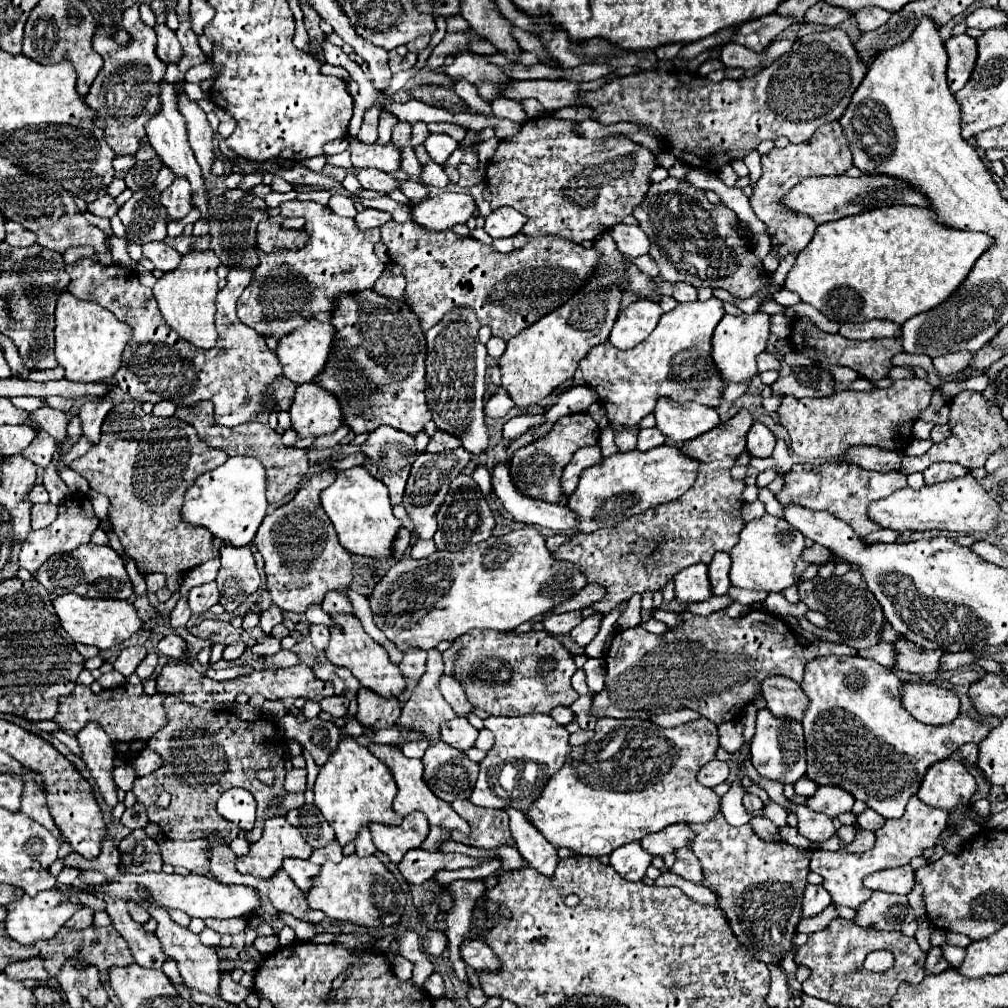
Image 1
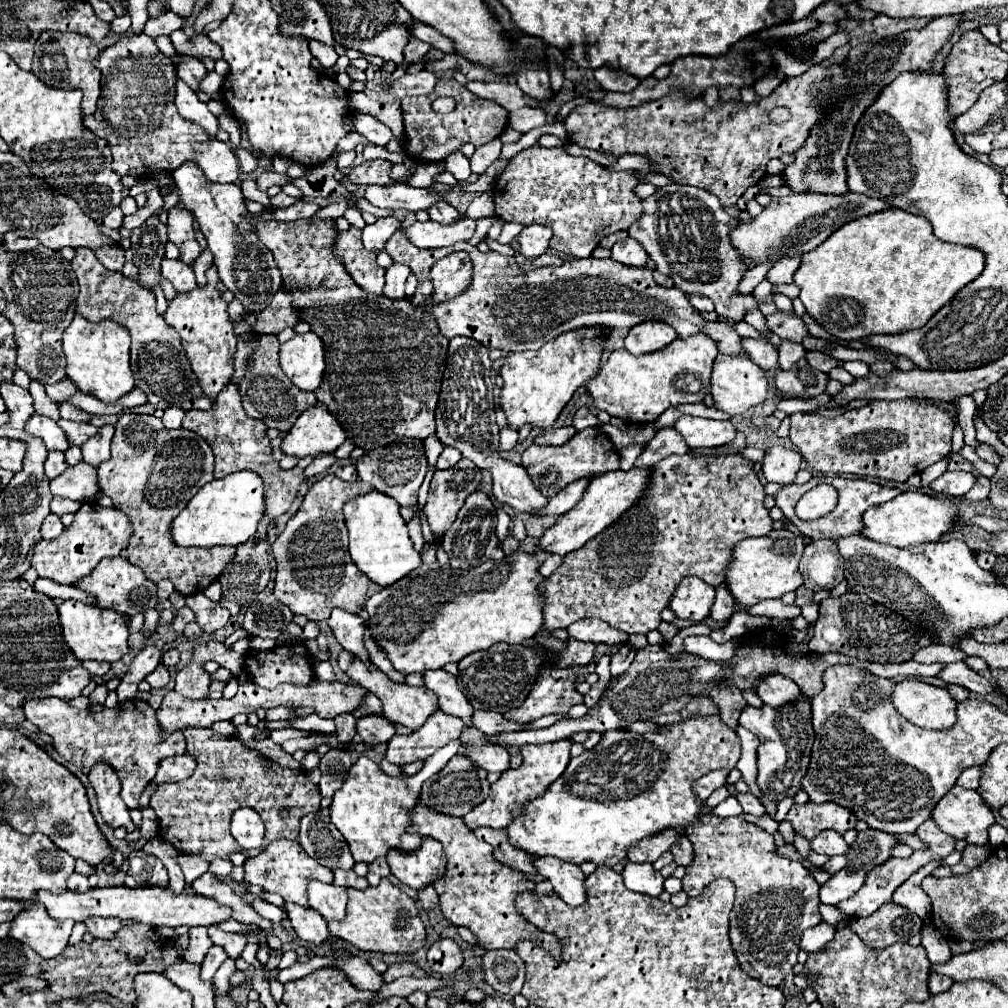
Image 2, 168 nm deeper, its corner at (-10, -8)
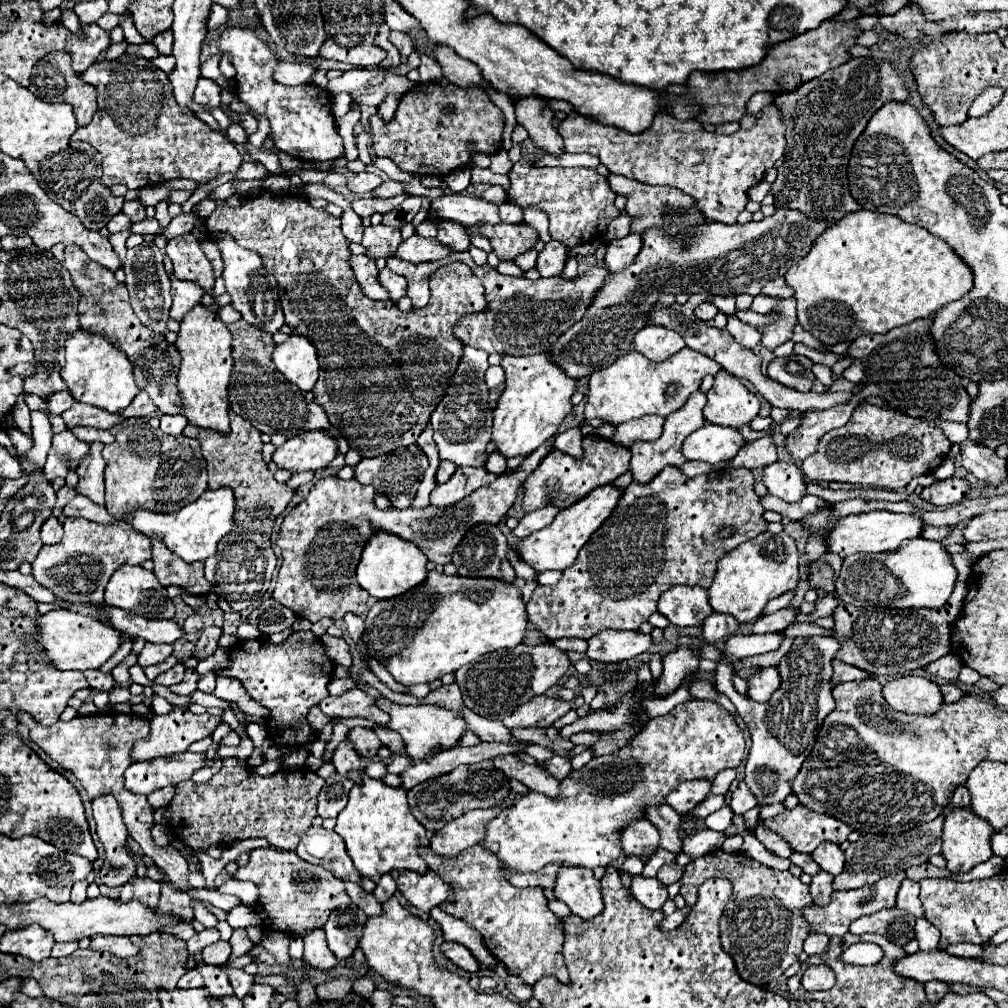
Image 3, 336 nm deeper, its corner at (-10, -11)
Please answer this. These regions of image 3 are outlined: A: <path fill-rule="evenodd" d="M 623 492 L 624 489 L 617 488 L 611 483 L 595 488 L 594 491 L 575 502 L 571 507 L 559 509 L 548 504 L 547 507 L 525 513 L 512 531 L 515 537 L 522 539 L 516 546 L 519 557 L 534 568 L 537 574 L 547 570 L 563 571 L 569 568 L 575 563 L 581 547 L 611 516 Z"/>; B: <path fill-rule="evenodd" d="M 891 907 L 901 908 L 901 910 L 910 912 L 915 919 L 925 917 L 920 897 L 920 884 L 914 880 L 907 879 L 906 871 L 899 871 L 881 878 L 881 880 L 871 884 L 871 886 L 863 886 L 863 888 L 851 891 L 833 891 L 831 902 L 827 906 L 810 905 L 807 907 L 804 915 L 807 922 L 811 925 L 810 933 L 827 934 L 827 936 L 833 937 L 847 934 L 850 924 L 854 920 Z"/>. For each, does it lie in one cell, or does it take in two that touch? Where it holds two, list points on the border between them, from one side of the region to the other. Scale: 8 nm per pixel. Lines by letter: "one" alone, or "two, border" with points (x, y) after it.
A: two, border (561, 509), (547, 525), (533, 531), (522, 539)
B: two, border (906, 879), (900, 884), (896, 892), (895, 906)

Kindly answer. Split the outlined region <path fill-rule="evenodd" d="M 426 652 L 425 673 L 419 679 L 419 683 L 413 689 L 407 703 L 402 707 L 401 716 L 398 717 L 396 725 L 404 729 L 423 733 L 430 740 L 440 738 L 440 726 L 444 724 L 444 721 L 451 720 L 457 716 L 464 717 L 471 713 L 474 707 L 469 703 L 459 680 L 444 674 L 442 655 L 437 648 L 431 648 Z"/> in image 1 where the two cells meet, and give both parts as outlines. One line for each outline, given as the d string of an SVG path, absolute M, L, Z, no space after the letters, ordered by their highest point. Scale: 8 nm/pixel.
M431 648L426 651L426 670L419 683L409 697L407 703L402 707L401 716L398 717L397 726L410 729L411 731L417 731L427 735L430 739L440 738L440 726L444 724L444 721L448 721L457 717L457 712L454 712L453 707L445 701L441 692L439 692L438 682L441 675L444 674L444 664L442 661L442 655L437 648Z
M442 674L438 682L438 688L445 701L453 707L454 712L457 712L457 716L464 717L472 712L474 707L469 703L459 680L454 679L453 676Z

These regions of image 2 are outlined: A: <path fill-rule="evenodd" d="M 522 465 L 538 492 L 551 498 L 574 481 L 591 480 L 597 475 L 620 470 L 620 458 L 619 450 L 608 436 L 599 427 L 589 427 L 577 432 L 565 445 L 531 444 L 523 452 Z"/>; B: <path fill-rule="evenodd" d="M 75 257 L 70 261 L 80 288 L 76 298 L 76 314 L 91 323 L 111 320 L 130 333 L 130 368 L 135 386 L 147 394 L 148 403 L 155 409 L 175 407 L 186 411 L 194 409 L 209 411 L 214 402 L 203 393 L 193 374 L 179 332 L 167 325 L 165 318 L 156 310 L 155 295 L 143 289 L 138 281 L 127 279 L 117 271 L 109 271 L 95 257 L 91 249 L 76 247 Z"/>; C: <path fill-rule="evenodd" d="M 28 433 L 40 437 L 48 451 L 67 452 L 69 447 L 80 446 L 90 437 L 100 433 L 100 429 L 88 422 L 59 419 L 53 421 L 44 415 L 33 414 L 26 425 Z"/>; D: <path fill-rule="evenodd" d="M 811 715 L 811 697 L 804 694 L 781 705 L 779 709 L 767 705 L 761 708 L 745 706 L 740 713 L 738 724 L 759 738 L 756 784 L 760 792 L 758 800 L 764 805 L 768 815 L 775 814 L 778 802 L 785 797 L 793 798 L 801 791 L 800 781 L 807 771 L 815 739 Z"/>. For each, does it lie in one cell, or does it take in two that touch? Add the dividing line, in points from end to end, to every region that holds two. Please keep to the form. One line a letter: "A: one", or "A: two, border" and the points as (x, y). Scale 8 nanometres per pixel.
A: one
B: one
C: two, border (56, 422), (66, 434), (66, 439), (71, 445)
D: one

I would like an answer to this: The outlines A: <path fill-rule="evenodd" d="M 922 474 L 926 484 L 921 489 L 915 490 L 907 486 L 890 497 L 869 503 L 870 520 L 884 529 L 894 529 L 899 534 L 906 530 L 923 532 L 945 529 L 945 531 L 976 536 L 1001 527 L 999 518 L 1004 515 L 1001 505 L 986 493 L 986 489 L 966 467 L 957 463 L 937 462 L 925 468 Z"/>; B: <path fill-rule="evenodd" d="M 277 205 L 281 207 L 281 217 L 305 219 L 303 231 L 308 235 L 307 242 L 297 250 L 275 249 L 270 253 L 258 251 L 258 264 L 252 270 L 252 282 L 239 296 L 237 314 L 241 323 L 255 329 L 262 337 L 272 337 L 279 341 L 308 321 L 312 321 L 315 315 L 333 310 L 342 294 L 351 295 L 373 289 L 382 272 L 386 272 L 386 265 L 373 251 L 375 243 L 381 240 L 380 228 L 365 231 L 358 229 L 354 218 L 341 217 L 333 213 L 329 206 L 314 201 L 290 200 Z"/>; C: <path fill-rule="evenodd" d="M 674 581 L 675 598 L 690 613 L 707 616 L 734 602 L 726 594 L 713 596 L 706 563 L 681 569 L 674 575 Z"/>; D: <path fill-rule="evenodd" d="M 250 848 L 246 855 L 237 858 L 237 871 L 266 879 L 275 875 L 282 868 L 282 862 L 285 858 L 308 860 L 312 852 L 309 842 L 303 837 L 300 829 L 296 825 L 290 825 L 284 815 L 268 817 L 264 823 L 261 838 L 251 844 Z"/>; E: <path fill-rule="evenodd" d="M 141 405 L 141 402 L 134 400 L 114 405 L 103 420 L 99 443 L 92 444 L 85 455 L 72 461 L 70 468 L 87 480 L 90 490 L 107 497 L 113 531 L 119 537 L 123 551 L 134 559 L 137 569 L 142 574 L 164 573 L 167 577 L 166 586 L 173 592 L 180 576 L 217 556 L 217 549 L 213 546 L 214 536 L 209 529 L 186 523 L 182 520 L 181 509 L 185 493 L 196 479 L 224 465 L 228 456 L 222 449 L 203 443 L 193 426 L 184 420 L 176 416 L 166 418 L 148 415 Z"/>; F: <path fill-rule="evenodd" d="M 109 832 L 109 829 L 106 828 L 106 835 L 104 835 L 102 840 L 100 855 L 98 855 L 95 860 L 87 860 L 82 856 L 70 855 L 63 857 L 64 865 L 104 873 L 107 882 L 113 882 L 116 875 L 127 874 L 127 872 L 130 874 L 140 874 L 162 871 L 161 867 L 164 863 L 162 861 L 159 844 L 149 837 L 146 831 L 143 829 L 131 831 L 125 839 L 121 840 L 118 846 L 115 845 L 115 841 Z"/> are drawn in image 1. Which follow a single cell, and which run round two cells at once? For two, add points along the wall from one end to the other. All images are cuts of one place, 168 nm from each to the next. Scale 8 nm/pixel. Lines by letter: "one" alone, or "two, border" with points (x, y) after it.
A: two, border (969, 472), (933, 484), (926, 484)
B: one
C: two, border (712, 596), (702, 601), (679, 602)
D: one
E: one
F: two, border (118, 846), (121, 864), (128, 871)

